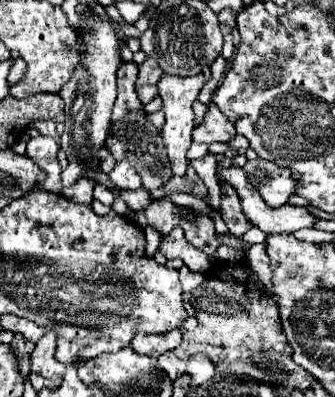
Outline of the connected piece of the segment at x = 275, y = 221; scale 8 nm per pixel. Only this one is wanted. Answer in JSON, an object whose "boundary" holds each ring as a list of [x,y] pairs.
{"boundary":[[[239,166],[217,168],[217,178],[223,184],[235,188],[243,206],[243,214],[251,224],[259,226],[265,234],[283,234],[283,232],[289,234],[299,228],[311,228],[317,220],[301,206],[291,206],[291,204],[283,204],[283,208],[267,206],[257,188],[249,184],[247,174]]]}

